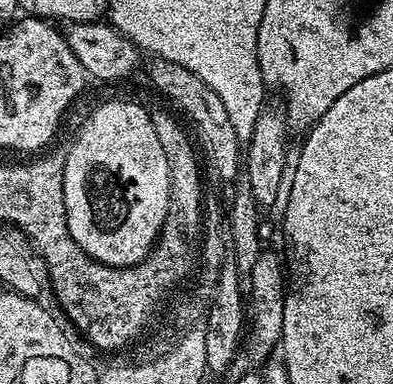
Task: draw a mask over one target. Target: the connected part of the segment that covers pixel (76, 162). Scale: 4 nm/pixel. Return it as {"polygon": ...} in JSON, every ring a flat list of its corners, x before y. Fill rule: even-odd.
{"polygon":[[103,102,88,116,75,143,67,150,63,191,69,236,86,254,106,266,135,266,147,259,169,212,169,169,151,113,139,102]]}

